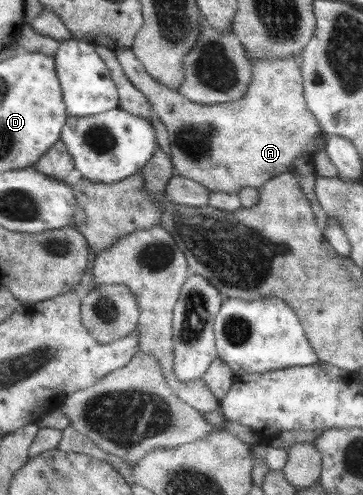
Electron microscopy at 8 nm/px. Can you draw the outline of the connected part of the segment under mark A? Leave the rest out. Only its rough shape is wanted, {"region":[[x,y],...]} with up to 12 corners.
{"region":[[116,56],[166,126],[178,176],[237,194],[323,133],[294,57],[232,103],[193,103]]}

